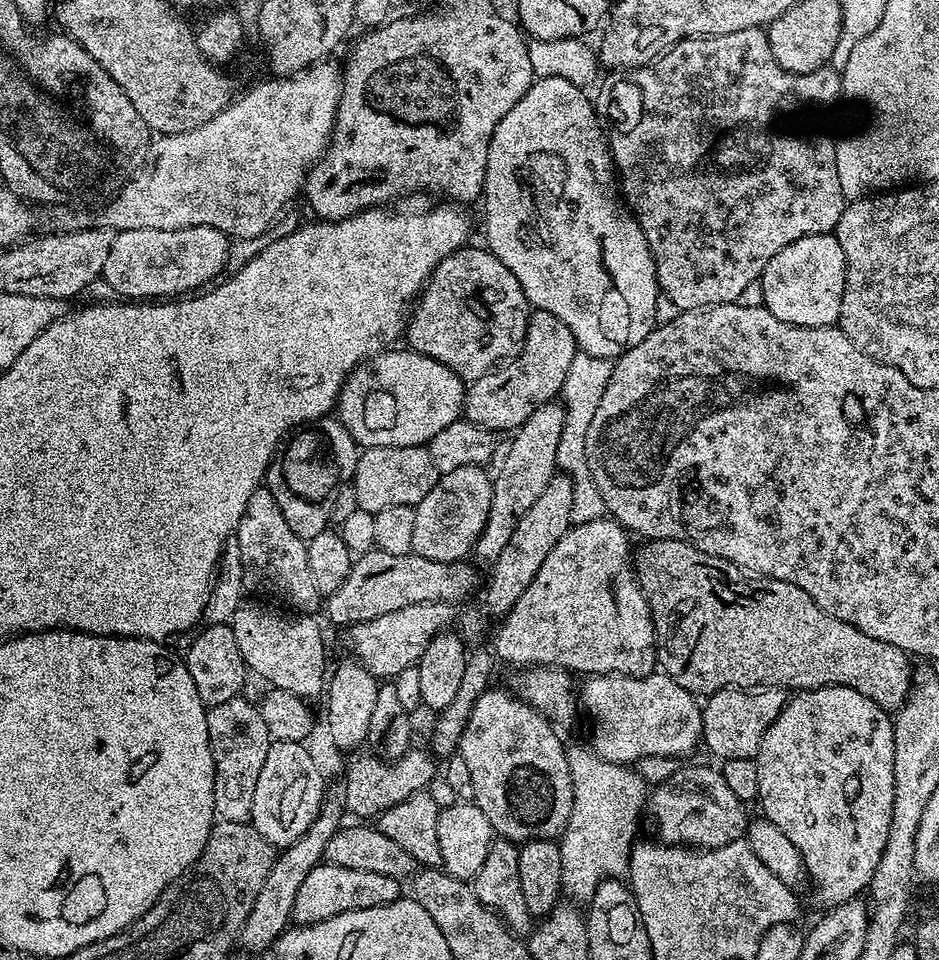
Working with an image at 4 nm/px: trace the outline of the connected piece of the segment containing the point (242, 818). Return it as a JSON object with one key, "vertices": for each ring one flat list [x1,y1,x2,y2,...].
{"vertices":[[241,694,227,702,208,709,206,730,210,734,210,750,214,758,214,810,216,820,249,823,254,810,254,789,266,762,266,750,270,750,273,738,262,722,262,714,255,703]]}

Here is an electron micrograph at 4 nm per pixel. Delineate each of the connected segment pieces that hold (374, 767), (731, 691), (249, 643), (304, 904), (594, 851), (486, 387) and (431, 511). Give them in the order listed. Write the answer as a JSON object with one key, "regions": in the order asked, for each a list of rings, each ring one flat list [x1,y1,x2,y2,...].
{"regions":[[[413,746,408,749,405,756,397,760,382,760,378,756,365,754,365,756,358,757,352,765,348,764,346,768,348,774,344,778,344,792,342,791,342,803,347,815,356,816,352,818,360,822,368,822,373,818,378,818,386,810,390,810,390,806,398,806,398,802,406,802,406,798,425,791,429,782,438,775,438,760,427,747,424,748]],[[724,688,713,692,703,705,704,735,703,747,709,748,720,762,725,760,751,760,760,753,762,738,782,710,788,705,789,693,782,688]],[[258,604,240,605,230,623,245,667,256,672,271,687,286,690,307,700,323,693,326,686,326,652,316,618,290,610,266,608]],[[321,862,314,870,310,870,310,874,306,874,302,881,302,887,298,889,298,898,294,898,292,918,300,926,320,926,325,920,338,914,392,904,401,899,400,887,401,881,386,874,369,874,367,870,350,870,343,866]],[[573,745,568,748,567,765,570,766,574,802,570,822,559,841,561,889,574,902,588,902,602,881,623,879,627,875,638,818,648,800,648,785,635,769,608,763,584,748]],[[533,311,528,317,526,338,519,354,467,385,463,419,493,434,511,433,521,428,534,410,553,403,563,393,566,373,577,351,574,334,570,334,570,326,566,326,562,318,554,318,549,312]],[[467,464,458,470,450,470,443,473,437,479,434,490,422,498,422,502,415,504,416,513,414,514,414,542,412,551,415,555,428,558,430,562,446,562,455,564,463,561,464,556,473,551,486,526,486,518,490,514,490,502,492,498,492,476,484,473,483,467,475,464]]]}

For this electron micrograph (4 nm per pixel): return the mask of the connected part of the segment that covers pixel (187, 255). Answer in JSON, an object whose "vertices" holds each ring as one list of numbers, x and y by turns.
{"vertices":[[210,226,182,230,126,230,116,235,106,258,102,280,120,295,117,297,132,302,180,298,211,285,217,279,215,276,228,264,228,244,229,236]]}

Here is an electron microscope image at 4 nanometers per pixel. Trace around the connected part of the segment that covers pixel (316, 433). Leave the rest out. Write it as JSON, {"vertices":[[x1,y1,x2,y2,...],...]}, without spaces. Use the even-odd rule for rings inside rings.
{"vertices":[[336,418,312,420,281,443,268,467,266,487,274,494,274,502,278,502,286,523,298,538,307,542,314,534,329,531,334,498,351,481,357,455,356,439]]}

